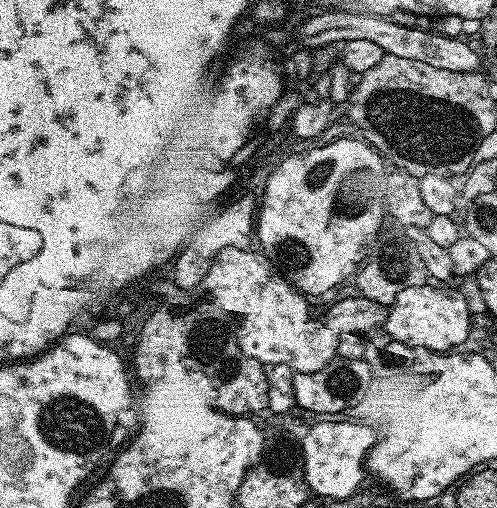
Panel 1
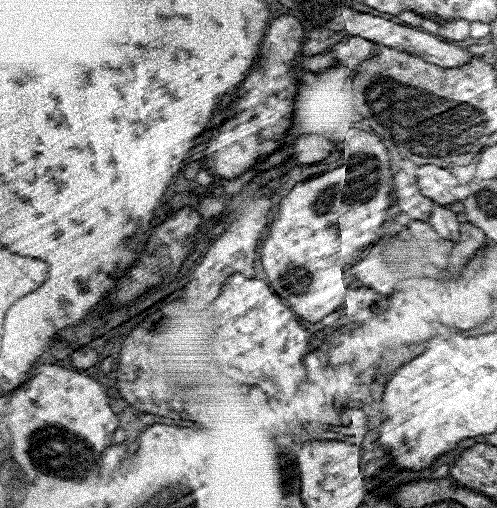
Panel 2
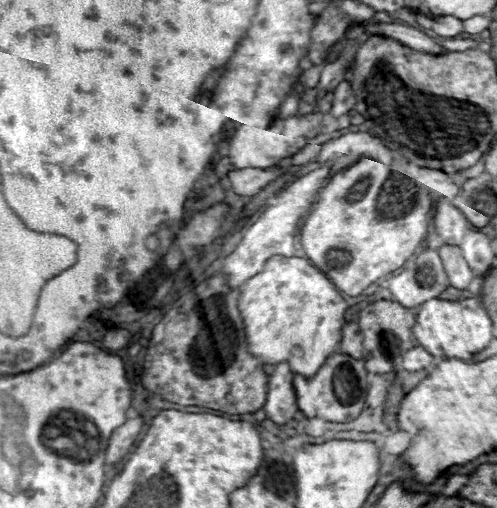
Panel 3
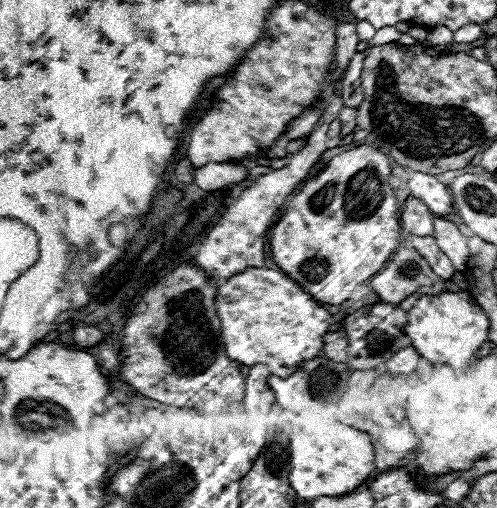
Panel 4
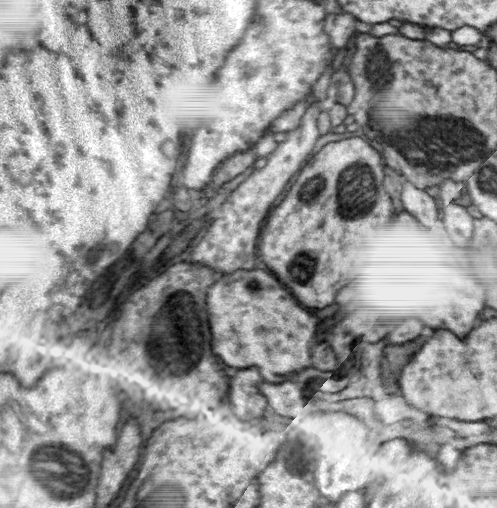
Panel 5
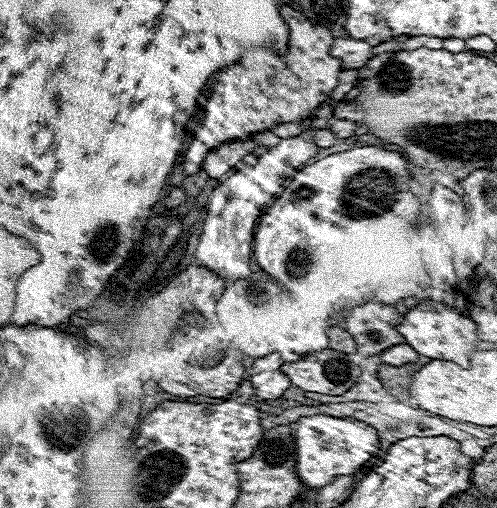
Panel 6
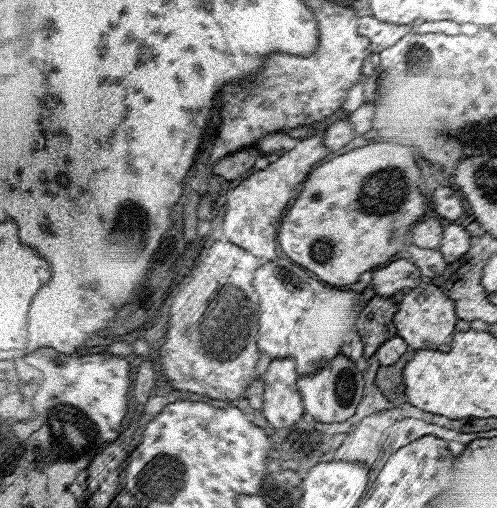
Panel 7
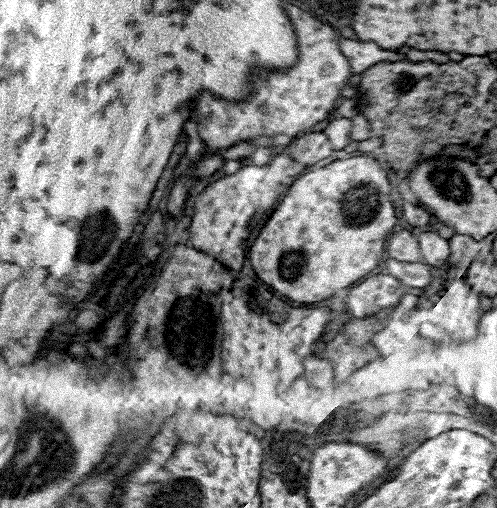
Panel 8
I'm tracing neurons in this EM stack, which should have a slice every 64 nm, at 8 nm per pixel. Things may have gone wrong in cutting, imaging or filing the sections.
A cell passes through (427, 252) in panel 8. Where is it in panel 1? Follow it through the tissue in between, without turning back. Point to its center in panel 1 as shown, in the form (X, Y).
(445, 233)

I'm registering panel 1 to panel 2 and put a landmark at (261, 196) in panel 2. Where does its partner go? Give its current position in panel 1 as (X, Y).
(253, 176)

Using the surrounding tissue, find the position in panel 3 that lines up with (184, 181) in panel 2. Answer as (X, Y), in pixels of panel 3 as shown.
(215, 168)

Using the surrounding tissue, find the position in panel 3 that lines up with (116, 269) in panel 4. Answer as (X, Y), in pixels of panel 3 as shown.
(152, 276)

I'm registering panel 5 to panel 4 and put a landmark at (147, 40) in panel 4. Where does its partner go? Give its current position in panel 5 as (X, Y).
(135, 46)

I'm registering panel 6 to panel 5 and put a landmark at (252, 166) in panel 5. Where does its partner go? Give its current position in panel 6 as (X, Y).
(248, 160)

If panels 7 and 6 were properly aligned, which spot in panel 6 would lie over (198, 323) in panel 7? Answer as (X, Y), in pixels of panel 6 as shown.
(167, 343)

